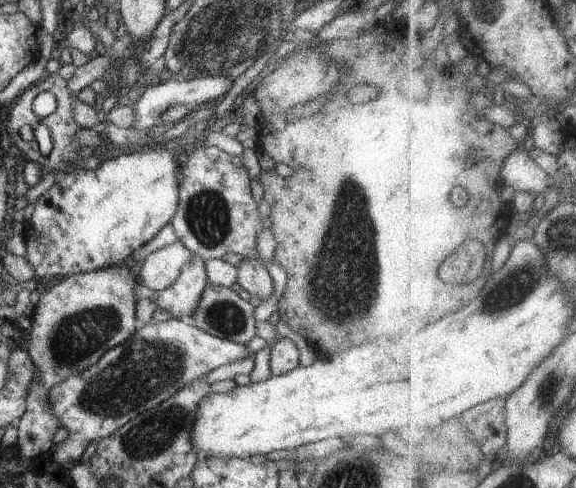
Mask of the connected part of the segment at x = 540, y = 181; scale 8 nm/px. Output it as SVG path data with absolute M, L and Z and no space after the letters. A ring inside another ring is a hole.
M515 150L502 165L503 181L516 191L532 191L536 195L544 194L551 185L551 175L537 164L527 150Z

